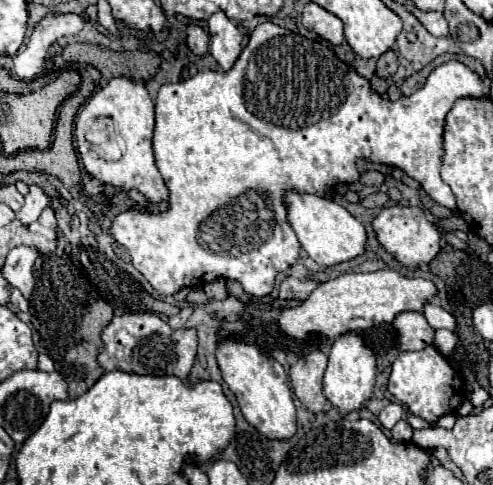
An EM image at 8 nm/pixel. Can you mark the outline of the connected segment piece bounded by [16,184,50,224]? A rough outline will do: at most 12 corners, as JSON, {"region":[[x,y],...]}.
{"region":[[38,184],[30,186],[26,204],[16,214],[24,224],[34,222],[50,196]]}

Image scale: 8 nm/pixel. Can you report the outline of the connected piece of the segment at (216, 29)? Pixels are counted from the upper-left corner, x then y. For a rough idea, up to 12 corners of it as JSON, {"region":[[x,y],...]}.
{"region":[[224,12],[208,20],[210,54],[230,70],[242,50],[242,34]]}

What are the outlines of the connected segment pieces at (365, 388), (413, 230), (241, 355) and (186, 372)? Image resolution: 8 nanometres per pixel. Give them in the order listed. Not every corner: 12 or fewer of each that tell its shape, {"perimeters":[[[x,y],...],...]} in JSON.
{"perimeters":[[[358,332],[334,340],[324,396],[358,410],[376,382],[376,356]],[[418,206],[374,218],[380,246],[408,270],[430,264],[442,236]],[[256,344],[216,346],[222,380],[262,436],[286,440],[296,410],[282,364]],[[154,312],[114,316],[98,364],[190,378],[198,336]]]}

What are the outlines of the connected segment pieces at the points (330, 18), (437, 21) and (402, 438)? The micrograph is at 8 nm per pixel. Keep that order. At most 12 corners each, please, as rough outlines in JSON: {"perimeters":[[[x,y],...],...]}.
{"perimeters":[[[310,2],[302,26],[330,44],[344,44],[342,20]],[[412,12],[432,36],[448,36],[442,12]],[[400,420],[392,430],[396,442],[412,440],[412,426]]]}

